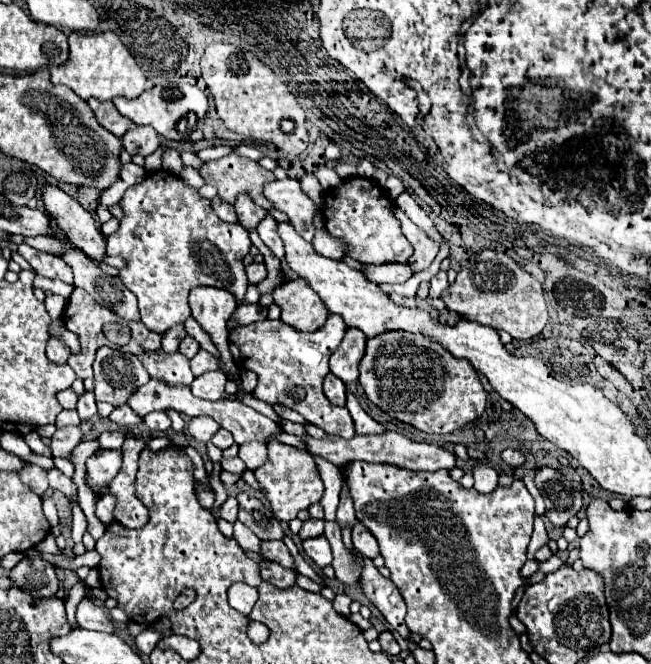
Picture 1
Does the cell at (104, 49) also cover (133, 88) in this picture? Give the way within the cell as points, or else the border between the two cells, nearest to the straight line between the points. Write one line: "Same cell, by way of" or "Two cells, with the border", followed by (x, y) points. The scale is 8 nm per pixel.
Same cell, by way of (105, 62)

